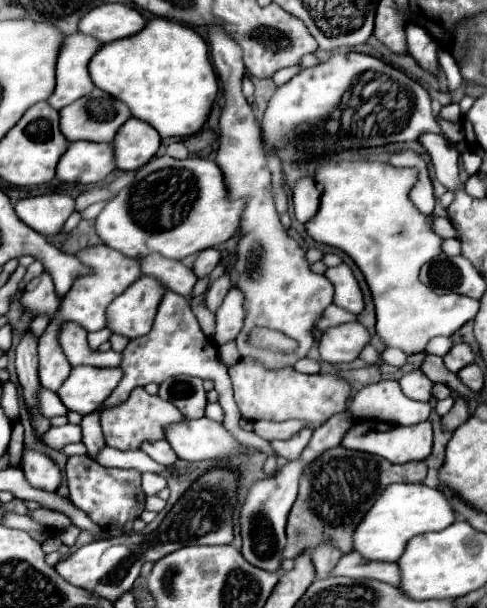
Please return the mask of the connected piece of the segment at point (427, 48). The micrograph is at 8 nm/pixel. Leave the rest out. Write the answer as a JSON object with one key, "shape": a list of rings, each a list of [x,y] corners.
{"shape":[[[417,25],[407,27],[407,45],[409,55],[417,61],[419,67],[427,69],[433,75],[439,73],[439,61],[437,61],[439,43],[433,37],[429,37],[429,33],[423,27]]]}

